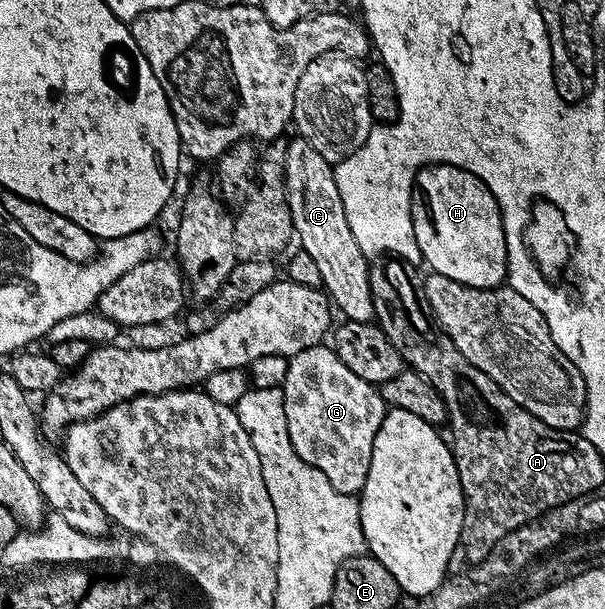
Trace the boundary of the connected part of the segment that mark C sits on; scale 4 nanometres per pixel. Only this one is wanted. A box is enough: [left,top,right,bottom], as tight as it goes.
[286,136,374,322]

